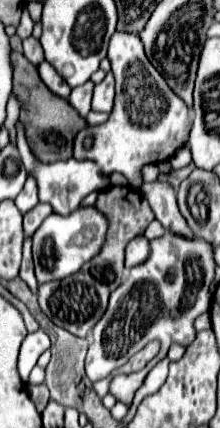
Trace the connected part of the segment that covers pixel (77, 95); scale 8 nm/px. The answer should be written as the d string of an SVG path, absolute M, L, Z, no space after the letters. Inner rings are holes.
M87 81L83 83L81 87L75 87L69 95L69 103L79 111L79 115L87 115L91 111L91 95L93 95L93 87L95 83L93 81Z

